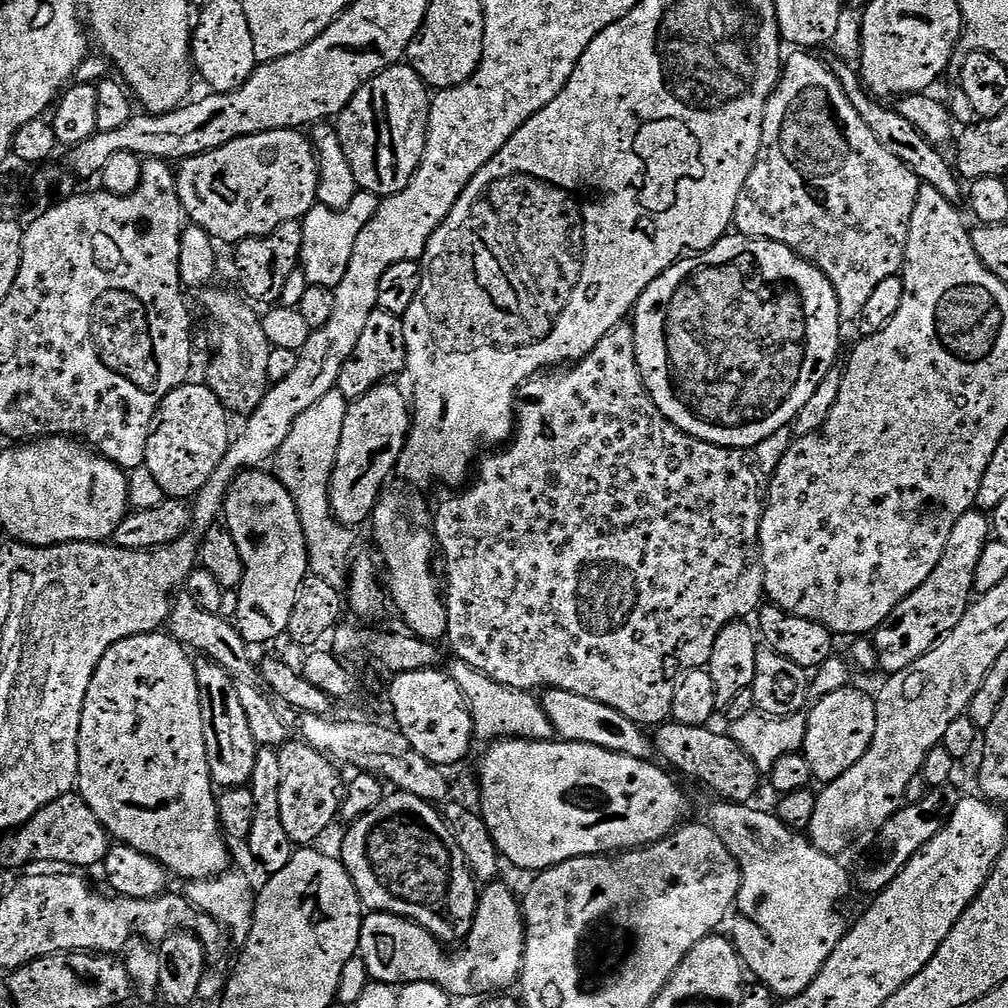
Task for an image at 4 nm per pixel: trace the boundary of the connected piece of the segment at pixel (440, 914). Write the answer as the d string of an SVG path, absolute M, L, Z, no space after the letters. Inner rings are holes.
M396 790L385 795L376 809L349 828L352 829L348 832L348 853L342 856L342 863L352 875L365 909L407 916L445 946L459 945L467 940L476 918L478 884L439 807L414 794Z

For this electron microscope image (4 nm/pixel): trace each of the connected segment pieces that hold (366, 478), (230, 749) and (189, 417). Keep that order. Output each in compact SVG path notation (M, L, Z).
M388 383L377 384L348 406L330 489L332 513L345 526L357 526L372 511L377 511L376 499L384 488L384 476L391 472L393 475L408 441L408 433L412 430L409 397L407 400L394 385Z
M197 659L195 665L212 783L220 790L243 789L255 772L258 745L250 732L246 712L238 700L237 681L210 659Z
M185 382L173 388L160 403L154 427L148 433L144 468L165 493L165 497L187 501L195 497L210 482L214 470L228 452L228 419L230 413L224 403L210 390L207 383Z

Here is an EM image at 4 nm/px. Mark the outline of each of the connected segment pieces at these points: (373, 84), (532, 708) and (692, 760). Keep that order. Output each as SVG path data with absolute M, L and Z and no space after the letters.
M404 62L379 72L369 84L364 84L356 97L345 106L338 117L340 141L346 150L346 158L354 170L357 185L363 191L364 188L368 191L365 193L376 198L395 198L407 190L424 160L424 147L428 144L428 111L431 108L428 85Z
M456 662L453 665L450 675L462 690L464 701L468 704L472 715L472 730L477 741L557 739L556 728L546 714L543 703L533 693L523 692L512 686L502 686L502 682L494 682L494 678L474 670L469 664Z
M665 722L655 729L654 732L654 752L657 757L661 756L665 760L663 763L669 769L677 768L684 776L696 775L706 787L712 792L717 792L719 799L724 802L734 804L748 804L756 796L756 791L760 788L761 769L750 758L750 754L746 754L746 750L742 750L742 746L738 746L738 742L734 742L731 735L720 732L711 732L711 727L705 726L695 728L694 726L686 726L675 722Z

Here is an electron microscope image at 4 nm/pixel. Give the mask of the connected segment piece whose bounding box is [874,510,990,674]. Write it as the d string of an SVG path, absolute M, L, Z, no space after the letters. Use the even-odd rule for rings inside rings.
M970 511L956 523L948 548L930 578L919 590L911 592L876 629L874 645L881 669L885 668L888 674L907 672L915 660L921 660L943 637L954 630L954 626L958 626L958 622L962 622L974 596L975 570L989 541L990 520L985 513Z

